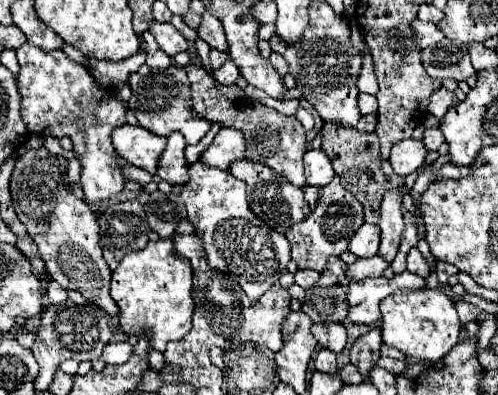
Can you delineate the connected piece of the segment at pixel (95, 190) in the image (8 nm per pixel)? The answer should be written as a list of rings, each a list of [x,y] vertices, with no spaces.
[[[25,43],[17,49],[17,61],[21,67],[19,77],[17,77],[17,85],[19,85],[21,97],[23,97],[21,115],[23,115],[23,121],[27,123],[27,129],[37,135],[55,135],[55,137],[67,135],[67,137],[71,137],[71,141],[75,145],[75,153],[79,155],[79,161],[81,161],[81,183],[83,183],[87,203],[101,205],[103,201],[117,197],[125,189],[125,179],[121,177],[121,169],[115,161],[111,131],[117,125],[125,123],[125,111],[129,107],[117,99],[117,93],[103,91],[93,81],[91,73],[83,65],[71,61],[63,51],[43,53],[43,51],[37,51],[37,47],[31,47],[29,43]]]

